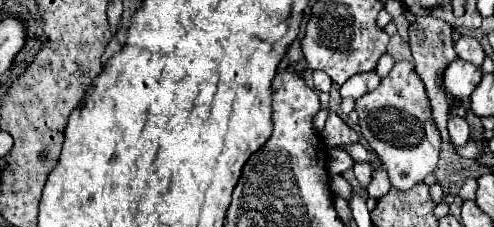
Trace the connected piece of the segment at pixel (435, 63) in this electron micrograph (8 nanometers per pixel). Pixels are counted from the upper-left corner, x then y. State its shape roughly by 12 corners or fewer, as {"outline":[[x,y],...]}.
{"outline":[[417,16],[409,46],[443,142],[449,102],[443,72],[457,58],[451,26]]}

